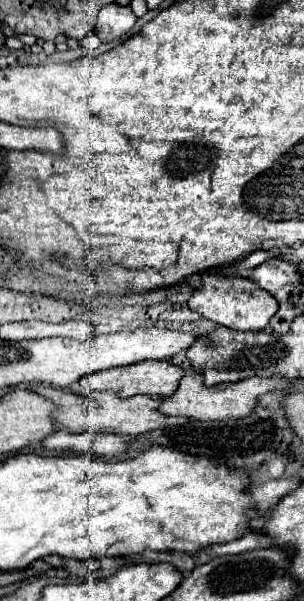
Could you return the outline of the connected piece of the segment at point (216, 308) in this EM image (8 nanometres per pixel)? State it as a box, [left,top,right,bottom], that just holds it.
[188,267,278,332]

